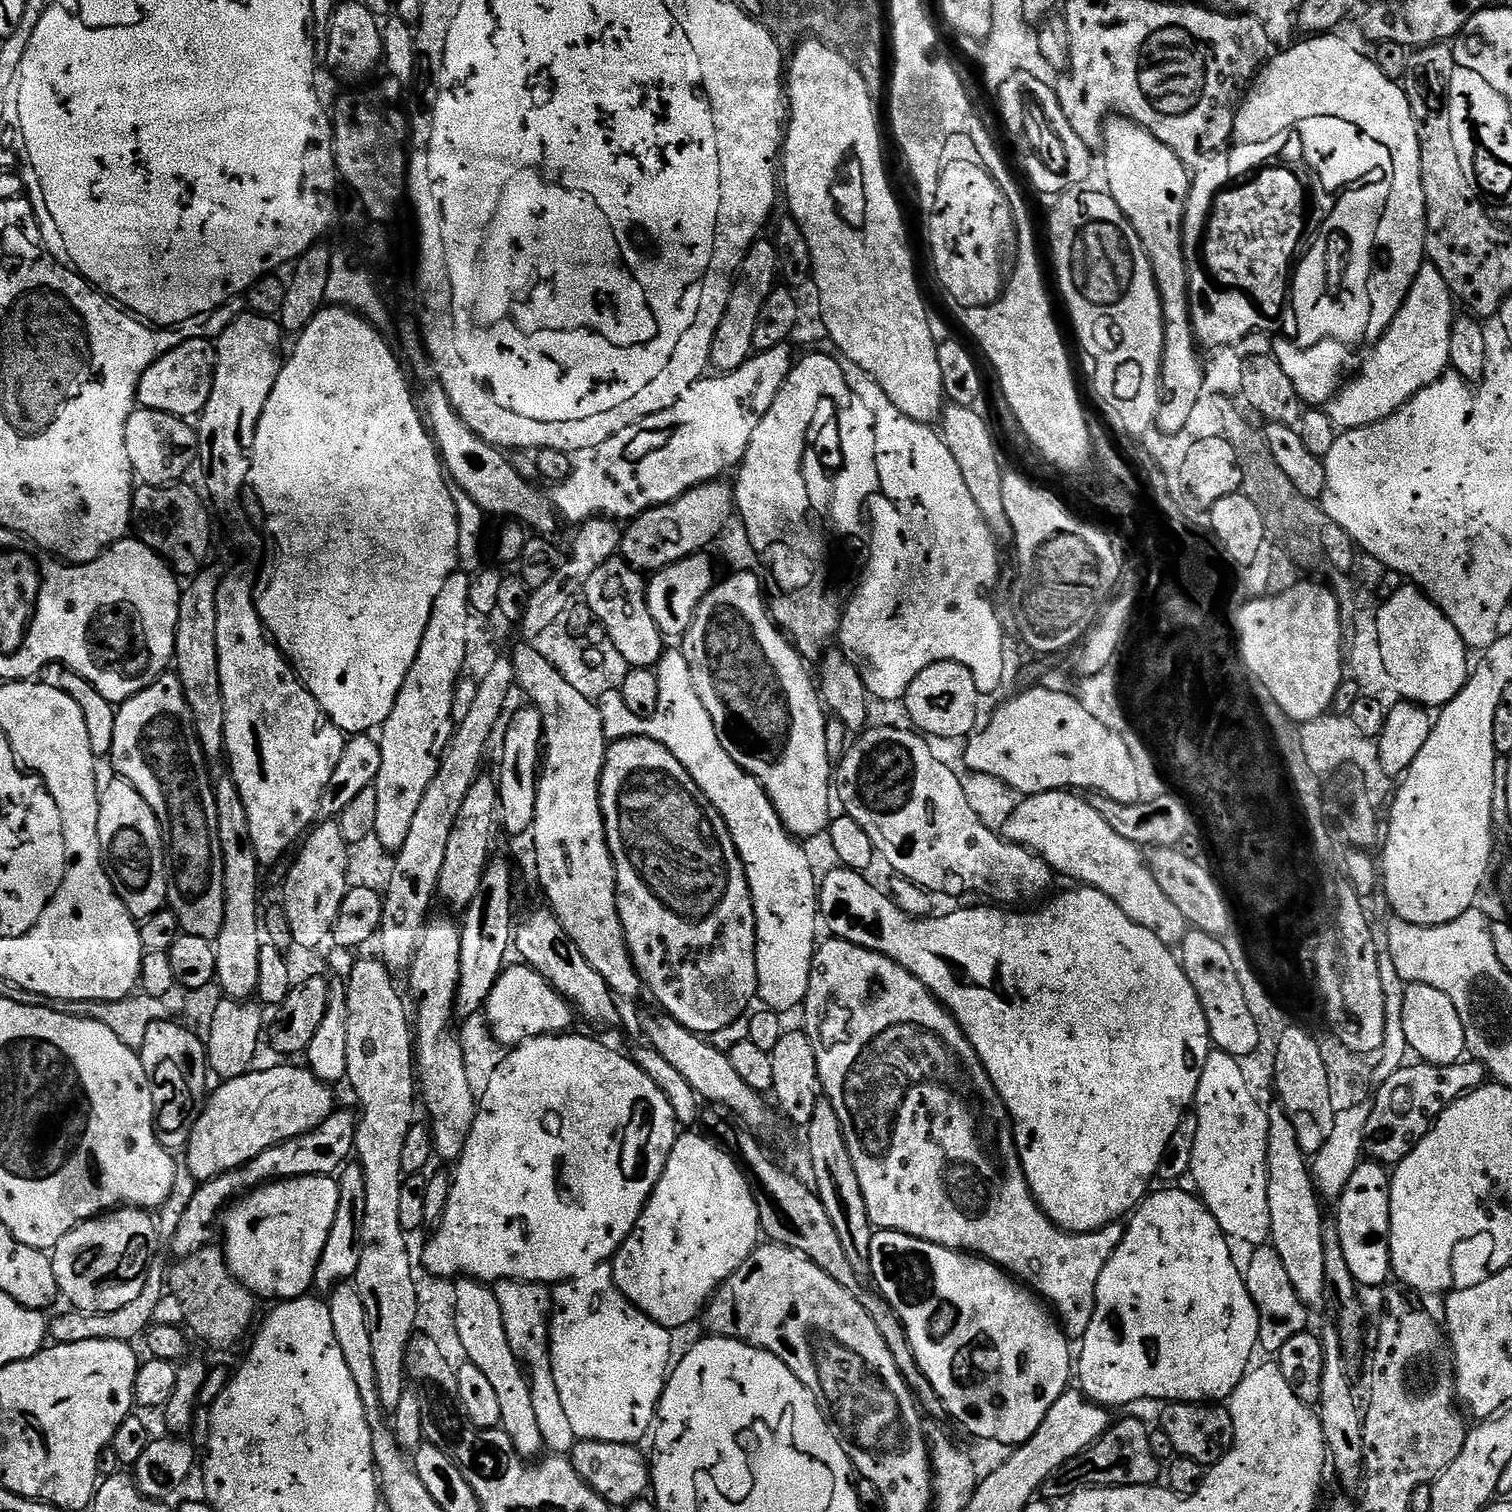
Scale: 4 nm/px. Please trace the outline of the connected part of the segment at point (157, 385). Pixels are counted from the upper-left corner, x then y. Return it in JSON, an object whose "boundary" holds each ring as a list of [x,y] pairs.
{"boundary":[[[190,338],[186,342],[181,341],[148,368],[139,382],[137,401],[143,408],[156,409],[175,416],[198,416],[213,392],[216,366],[216,345],[211,339]]]}

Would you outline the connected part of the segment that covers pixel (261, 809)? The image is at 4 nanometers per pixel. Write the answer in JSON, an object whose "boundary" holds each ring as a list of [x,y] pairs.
{"boundary":[[[248,564],[242,565],[241,568],[232,568],[228,573],[223,573],[220,576],[220,589],[218,590],[218,634],[216,635],[216,641],[218,642],[218,670],[220,671],[220,681],[222,682],[222,698],[226,706],[224,750],[226,760],[232,763],[230,778],[235,781],[238,790],[242,794],[242,802],[246,806],[247,817],[250,818],[250,834],[254,837],[254,850],[258,850],[258,858],[260,859],[261,865],[276,866],[281,863],[282,860],[280,859],[292,847],[295,849],[301,843],[305,833],[317,823],[320,815],[319,806],[322,802],[323,794],[327,790],[327,787],[330,786],[331,776],[342,760],[346,745],[346,734],[324,713],[322,706],[318,706],[314,694],[310,694],[310,690],[301,682],[299,676],[297,676],[296,669],[288,663],[283,652],[276,645],[275,640],[268,635],[268,629],[264,627],[264,623],[260,620],[260,615],[256,609],[254,575],[252,576],[252,568]]]}

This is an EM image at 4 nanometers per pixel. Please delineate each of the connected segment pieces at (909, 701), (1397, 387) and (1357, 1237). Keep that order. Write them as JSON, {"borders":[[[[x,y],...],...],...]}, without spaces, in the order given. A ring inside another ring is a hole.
{"borders":[[[[956,662],[935,663],[927,667],[911,683],[904,699],[909,721],[919,733],[954,740],[965,739],[977,729],[979,702],[982,697],[974,676],[968,667]]],[[[1425,262],[1420,267],[1420,273],[1414,278],[1404,305],[1394,318],[1394,322],[1371,349],[1373,350],[1372,357],[1368,361],[1365,359],[1362,367],[1355,373],[1356,381],[1353,384],[1345,383],[1335,399],[1327,405],[1327,414],[1336,423],[1337,429],[1361,428],[1376,424],[1380,420],[1390,419],[1399,408],[1409,404],[1423,388],[1430,386],[1449,371],[1452,362],[1450,340],[1454,321],[1452,304],[1454,305],[1454,297],[1446,286],[1446,278],[1442,278],[1442,274],[1438,274],[1438,270],[1433,264]]],[[[1362,1162],[1350,1174],[1350,1182],[1346,1182],[1346,1190],[1335,1205],[1334,1223],[1342,1238],[1342,1254],[1346,1254],[1346,1263],[1350,1266],[1350,1274],[1354,1274],[1357,1285],[1361,1289],[1380,1288],[1392,1276],[1392,1259],[1390,1258],[1390,1186],[1392,1177],[1389,1169],[1383,1164]]]]}

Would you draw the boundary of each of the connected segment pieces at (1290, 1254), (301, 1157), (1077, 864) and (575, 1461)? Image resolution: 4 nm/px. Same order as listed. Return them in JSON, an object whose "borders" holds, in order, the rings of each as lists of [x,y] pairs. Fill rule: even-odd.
{"borders":[[[[1276,1104],[1267,1110],[1267,1114],[1268,1205],[1272,1223],[1270,1242],[1278,1250],[1298,1296],[1309,1308],[1315,1308],[1326,1300],[1325,1247],[1322,1246],[1324,1218],[1318,1206],[1320,1198],[1309,1163],[1298,1146],[1294,1126],[1284,1108]]],[[[333,1111],[332,1115],[326,1117],[313,1132],[275,1144],[273,1148],[258,1154],[236,1171],[223,1172],[213,1180],[203,1181],[197,1187],[193,1201],[182,1217],[176,1236],[170,1240],[170,1246],[177,1252],[176,1256],[180,1258],[190,1256],[193,1252],[201,1251],[211,1245],[217,1239],[218,1225],[225,1209],[237,1198],[254,1191],[260,1185],[273,1180],[293,1180],[299,1176],[332,1176],[339,1173],[349,1163],[356,1146],[358,1116],[355,1111],[352,1112]]],[[[1075,791],[1023,797],[1011,809],[1002,835],[1012,844],[1031,848],[1046,861],[1064,860],[1064,872],[1072,882],[1102,890],[1131,920],[1138,922],[1138,926],[1146,926],[1163,944],[1179,946],[1188,935],[1188,919],[1166,898],[1162,886],[1158,886],[1158,878],[1154,878],[1149,861],[1143,856],[1145,853],[1122,838],[1102,814],[1092,810]]],[[[577,1440],[576,1445],[572,1447],[570,1459],[582,1482],[590,1485],[613,1509],[624,1510],[635,1500],[645,1499],[652,1483],[649,1457],[645,1453],[643,1456],[638,1449],[636,1444]]]]}

